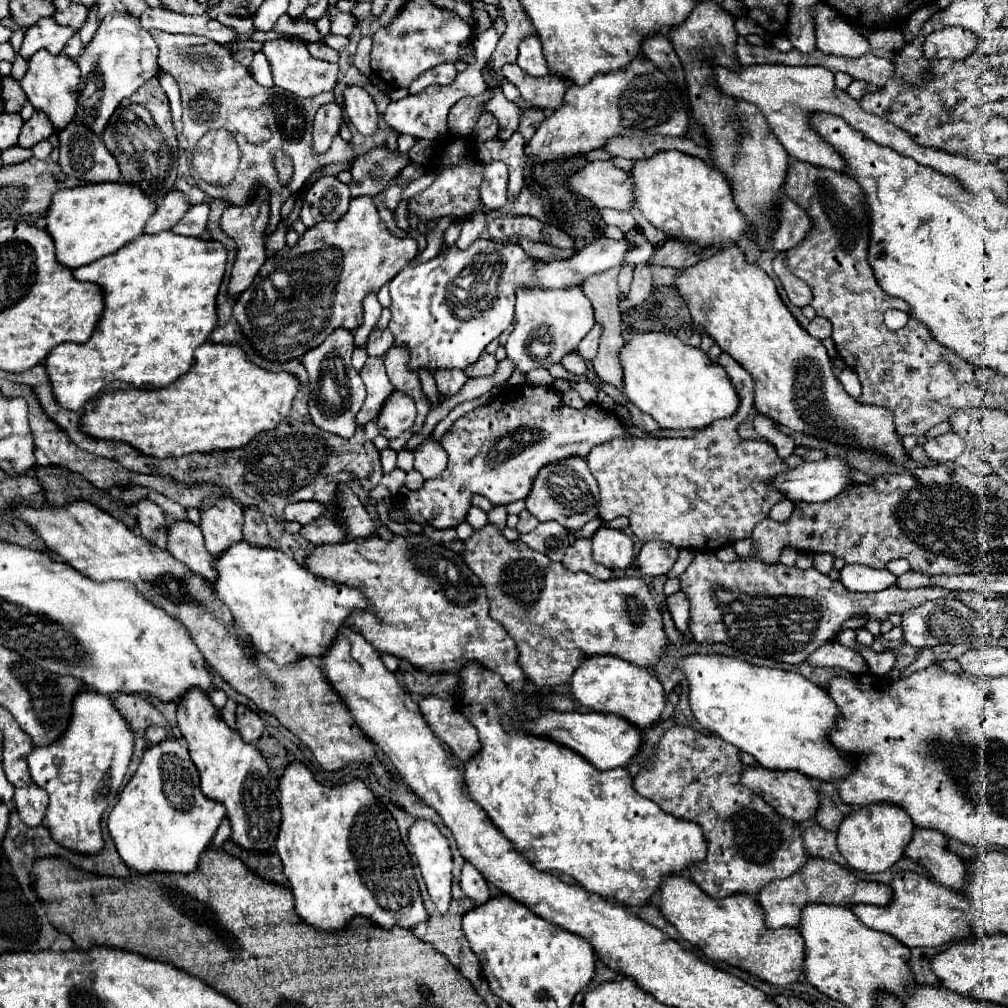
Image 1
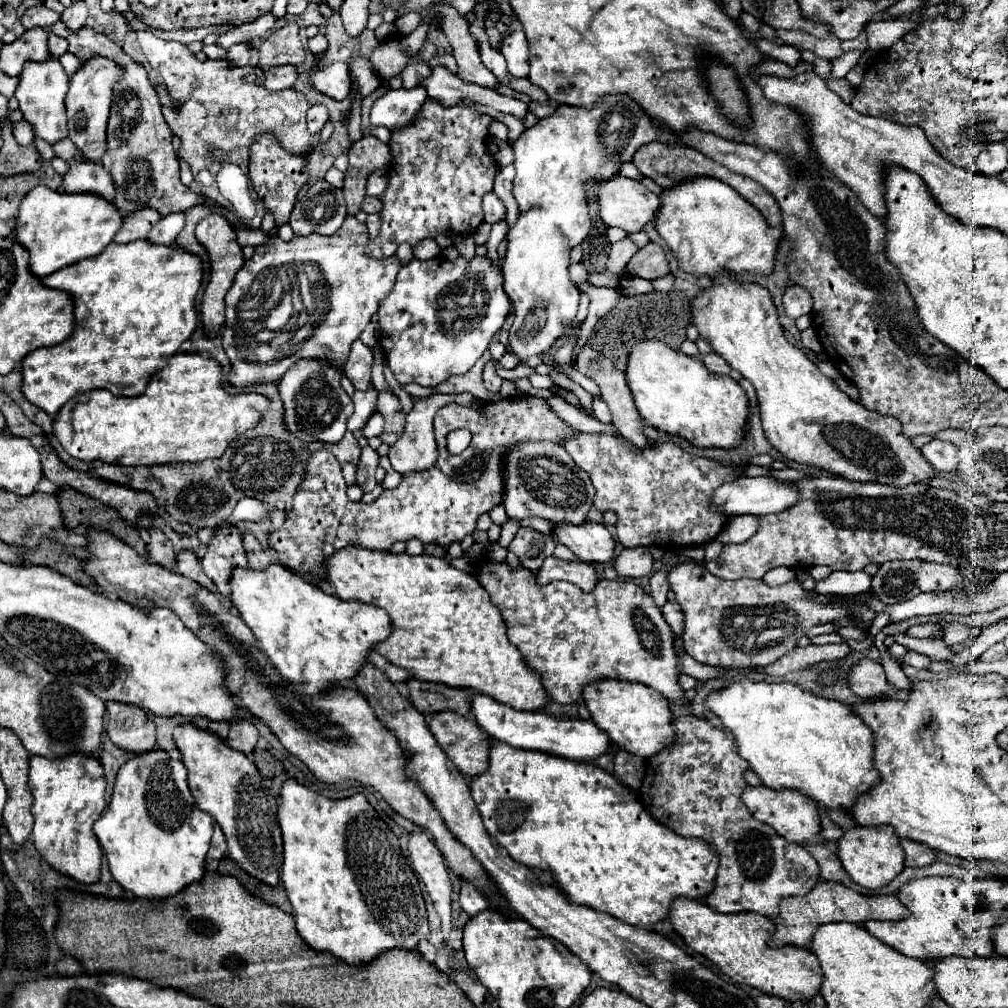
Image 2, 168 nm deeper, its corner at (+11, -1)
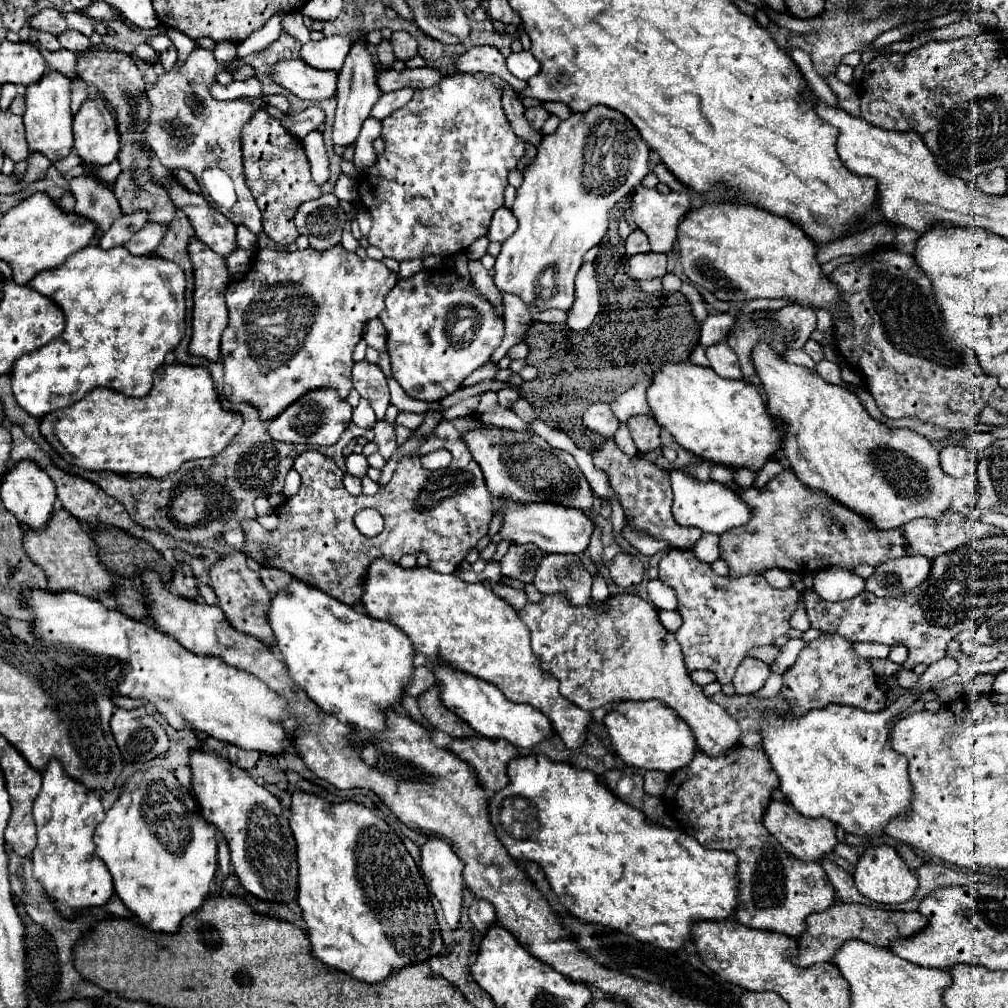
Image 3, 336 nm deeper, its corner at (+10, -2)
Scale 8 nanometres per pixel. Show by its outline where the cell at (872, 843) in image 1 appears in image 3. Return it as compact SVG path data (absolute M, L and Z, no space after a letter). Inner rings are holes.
M880 845L880 847L870 847L860 861L856 863L856 873L854 873L854 881L856 881L856 889L882 905L900 905L906 903L914 897L916 889L918 889L918 877L914 871L910 871L906 867L906 863L896 855L896 851L890 845Z

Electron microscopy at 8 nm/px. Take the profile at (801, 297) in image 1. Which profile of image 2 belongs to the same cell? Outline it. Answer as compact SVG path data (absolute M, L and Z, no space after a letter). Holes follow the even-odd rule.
M789 284L783 294L783 308L789 318L799 318L811 312L811 296L805 288L797 284Z

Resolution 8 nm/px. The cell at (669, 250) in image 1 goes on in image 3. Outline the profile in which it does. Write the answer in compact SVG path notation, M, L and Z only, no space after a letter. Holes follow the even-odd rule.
M640 253L630 257L628 263L630 263L630 275L638 281L666 275L666 255L660 253Z

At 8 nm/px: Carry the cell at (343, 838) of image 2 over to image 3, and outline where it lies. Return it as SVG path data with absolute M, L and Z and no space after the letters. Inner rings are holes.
M294 793L290 827L298 847L298 905L302 907L308 923L314 957L336 971L372 985L382 983L392 971L412 963L430 961L434 955L442 953L444 943L428 887L402 839L386 825L384 819L358 803L348 801L334 805L310 793Z

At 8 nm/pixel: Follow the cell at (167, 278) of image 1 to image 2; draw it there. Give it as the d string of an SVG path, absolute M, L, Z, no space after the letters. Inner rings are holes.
M135 240L129 244L111 242L103 254L65 266L59 272L41 278L51 288L67 290L75 300L75 330L69 340L49 348L37 348L21 364L23 394L31 404L57 414L59 408L79 392L105 388L115 396L143 394L149 378L167 366L179 346L191 338L197 326L195 298L203 280L203 262L179 246L161 246L149 240Z

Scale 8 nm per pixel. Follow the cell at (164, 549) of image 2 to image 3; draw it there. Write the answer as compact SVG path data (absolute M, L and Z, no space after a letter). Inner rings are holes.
M176 567L176 575L172 579L170 591L178 597L196 601L198 599L198 581L192 575L190 567Z

